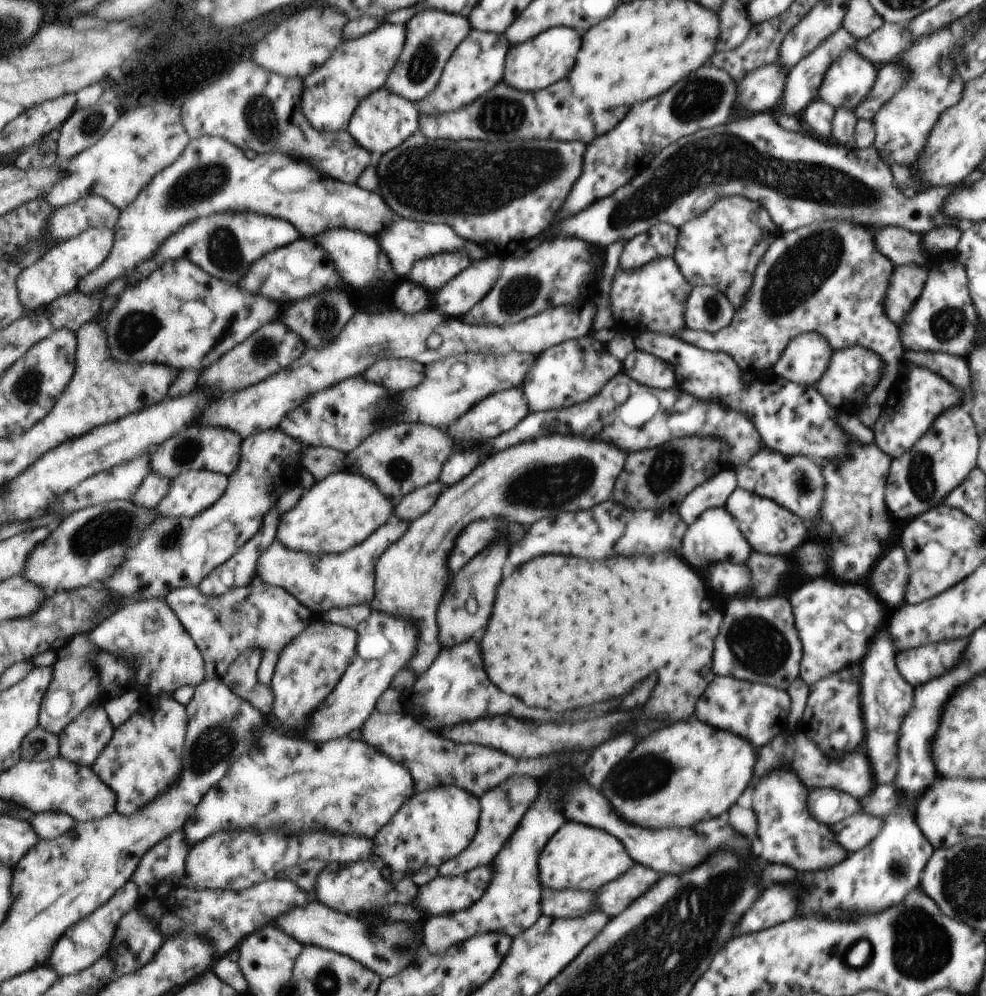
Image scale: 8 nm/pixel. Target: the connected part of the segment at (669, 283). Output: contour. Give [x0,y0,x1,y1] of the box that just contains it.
[610,258,691,336]

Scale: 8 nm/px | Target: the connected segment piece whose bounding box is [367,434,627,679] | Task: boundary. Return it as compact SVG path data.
M551 434L551 436L545 436L545 438L537 438L537 440L523 441L518 445L509 447L508 449L494 452L493 454L483 458L479 461L471 472L468 472L463 478L457 480L452 485L447 486L445 490L439 493L436 501L431 505L431 508L424 512L421 516L418 516L414 521L409 524L409 529L394 542L393 545L389 546L382 556L378 558L377 564L374 566L375 580L374 580L374 597L368 602L370 612L375 610L377 612L395 616L395 618L415 618L414 622L417 624L419 630L419 642L417 642L417 653L414 654L411 661L407 661L406 668L413 672L415 679L423 674L424 670L430 668L431 662L438 656L438 652L441 648L437 640L437 627L436 627L436 608L441 600L442 594L448 585L450 575L447 574L447 556L451 554L453 550L453 544L461 537L463 529L467 528L473 521L489 520L489 519L503 519L506 521L517 522L523 526L529 526L531 523L538 521L543 517L556 517L558 513L566 512L579 512L585 509L590 509L593 505L598 505L600 502L606 501L611 498L611 490L613 490L613 482L617 480L617 476L622 472L625 464L627 454L621 450L621 448L613 448L609 444L603 444L603 442L593 442L593 440L585 440L585 438L575 438L575 436L559 436L559 434Z

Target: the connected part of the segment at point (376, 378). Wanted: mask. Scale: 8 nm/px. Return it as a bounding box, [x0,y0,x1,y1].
[362,359,423,394]

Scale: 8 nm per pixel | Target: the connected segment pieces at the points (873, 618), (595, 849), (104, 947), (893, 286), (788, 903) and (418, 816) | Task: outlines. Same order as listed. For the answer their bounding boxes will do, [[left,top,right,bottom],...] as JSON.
[[789,576,883,686],[539,822,631,891],[49,882,144,977],[885,264,931,326],[733,886,797,936],[373,785,481,875]]

